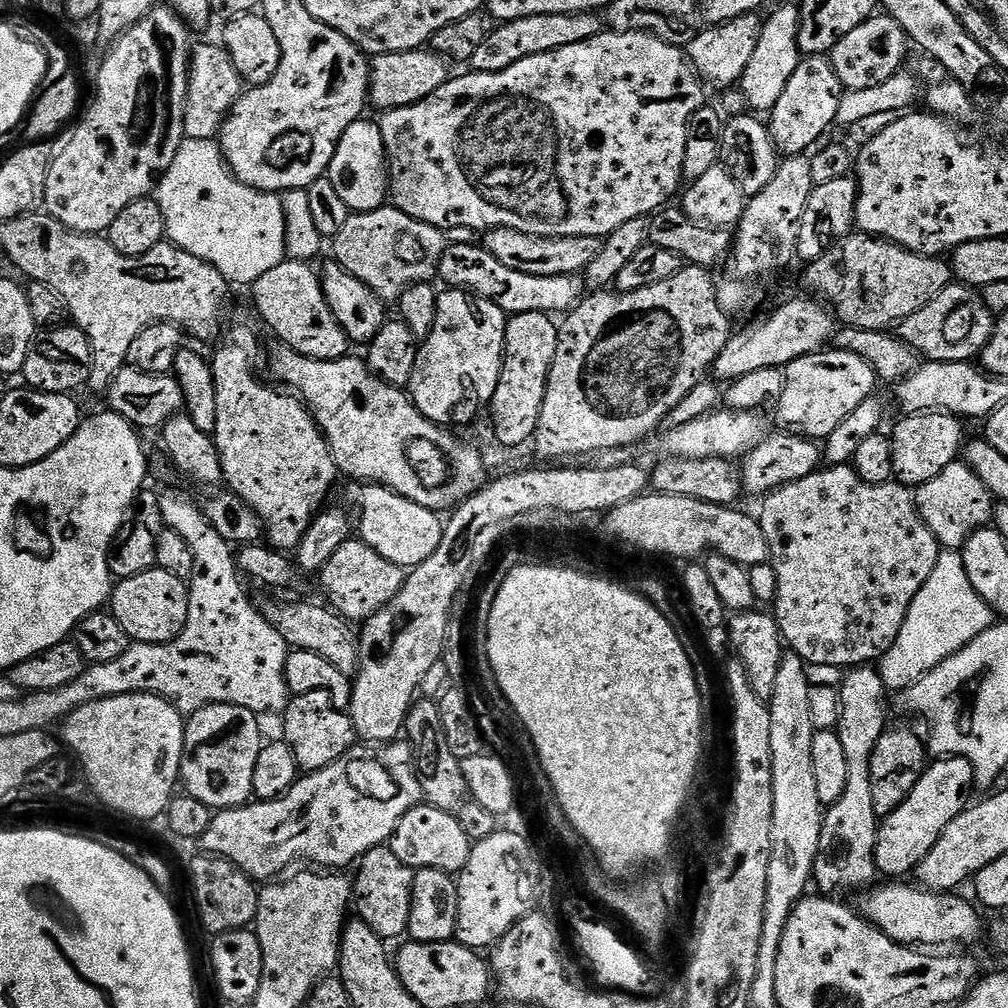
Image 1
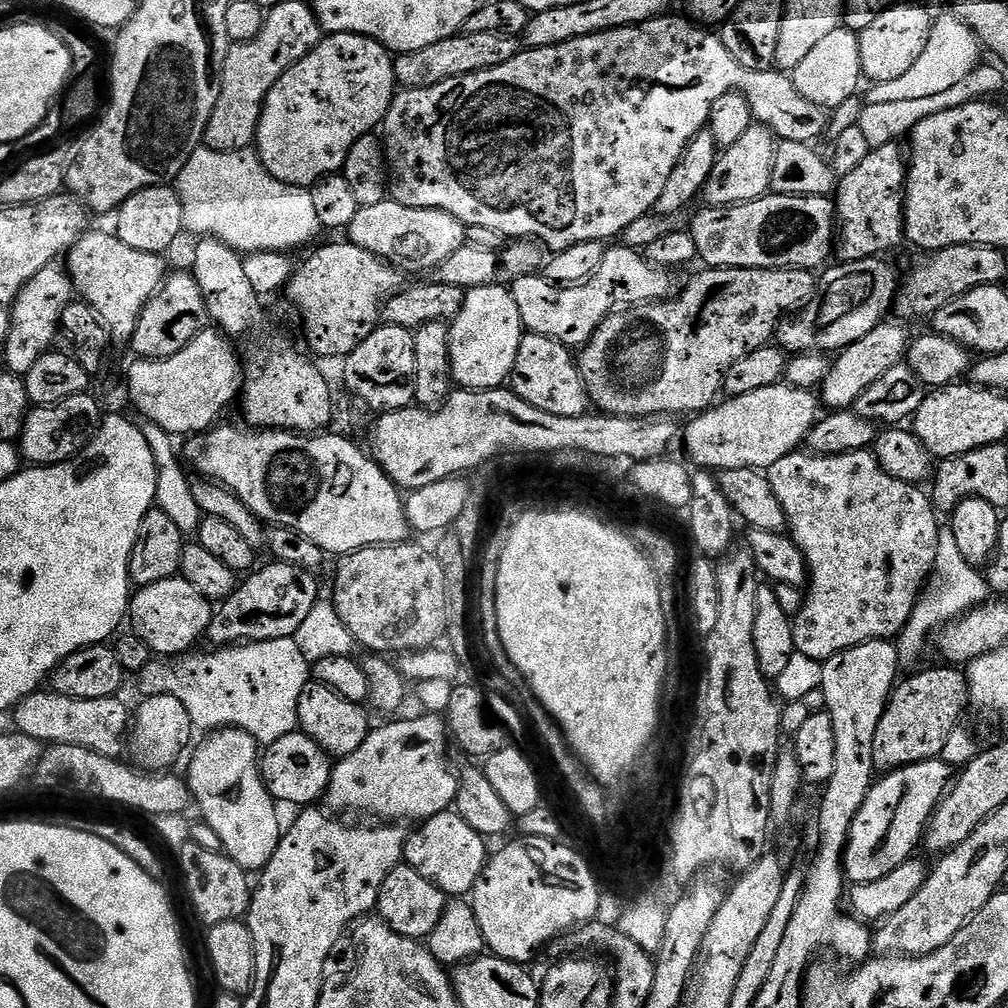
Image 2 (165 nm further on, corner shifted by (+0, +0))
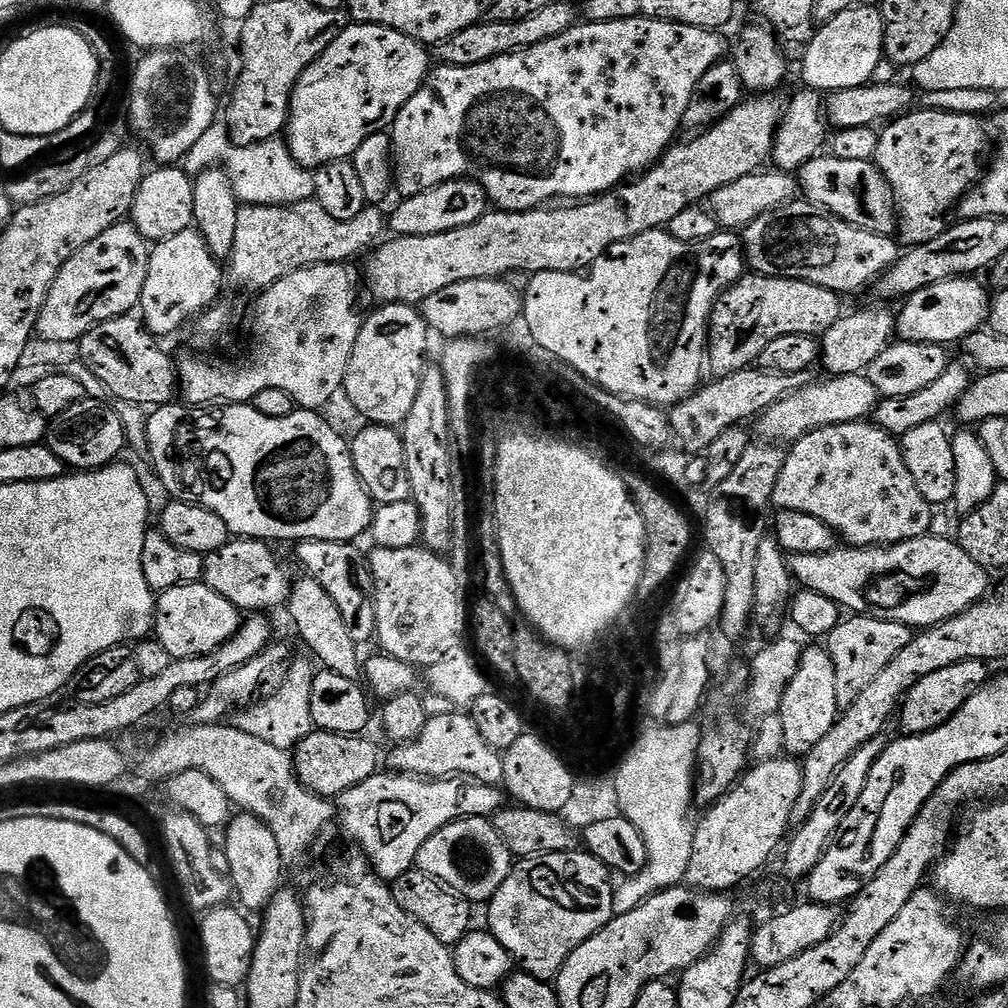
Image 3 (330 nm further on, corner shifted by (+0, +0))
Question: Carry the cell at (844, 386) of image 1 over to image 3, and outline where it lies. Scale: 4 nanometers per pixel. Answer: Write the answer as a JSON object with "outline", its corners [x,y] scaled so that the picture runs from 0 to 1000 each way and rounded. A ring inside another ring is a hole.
{"outline":[[[968,276],[936,278],[900,295],[895,302],[897,307],[889,313],[889,333],[898,341],[948,343],[962,331],[973,328],[982,317],[982,290],[970,279]]]}

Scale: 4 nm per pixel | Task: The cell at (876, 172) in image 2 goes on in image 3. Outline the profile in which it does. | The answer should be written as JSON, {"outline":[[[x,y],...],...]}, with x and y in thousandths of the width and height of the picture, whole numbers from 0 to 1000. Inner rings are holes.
{"outline":[[[918,106],[917,111],[909,110],[905,109],[889,116],[872,132],[867,158],[869,166],[885,186],[885,195],[889,197],[891,211],[891,238],[894,243],[901,246],[910,246],[927,240],[927,236],[937,231],[937,213],[951,203],[956,193],[964,189],[974,174],[972,158],[980,147],[980,135],[982,139],[981,128],[980,131],[976,128],[976,119],[972,115],[933,111],[922,106]]]}

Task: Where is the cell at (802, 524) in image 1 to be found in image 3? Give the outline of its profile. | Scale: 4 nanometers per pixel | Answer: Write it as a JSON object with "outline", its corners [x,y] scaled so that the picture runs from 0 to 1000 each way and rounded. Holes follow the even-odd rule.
{"outline":[[[867,419],[819,423],[789,438],[781,445],[776,470],[772,470],[772,482],[768,482],[766,499],[771,505],[799,508],[819,518],[819,522],[835,533],[838,541],[847,544],[872,544],[922,531],[927,511],[926,501],[911,490],[907,474],[903,474],[903,466],[899,466],[890,434]]]}

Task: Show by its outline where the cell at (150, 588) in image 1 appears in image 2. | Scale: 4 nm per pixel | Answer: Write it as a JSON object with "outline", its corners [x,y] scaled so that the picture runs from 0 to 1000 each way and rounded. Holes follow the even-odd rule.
{"outline":[[[170,571],[161,577],[149,577],[149,581],[135,583],[130,588],[127,601],[126,614],[131,615],[130,626],[156,652],[174,653],[187,648],[195,642],[194,639],[205,628],[210,619],[212,599],[209,595],[203,595],[188,577],[185,577],[182,571]]]}

